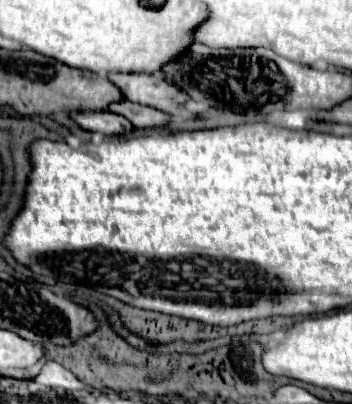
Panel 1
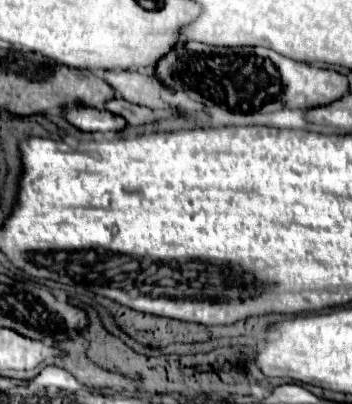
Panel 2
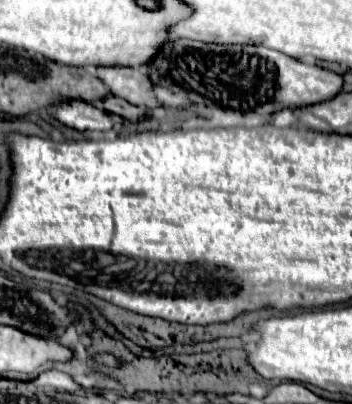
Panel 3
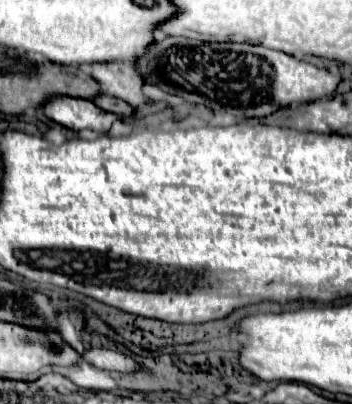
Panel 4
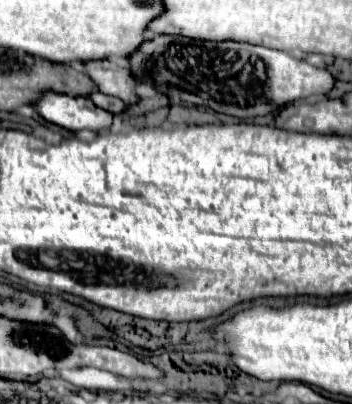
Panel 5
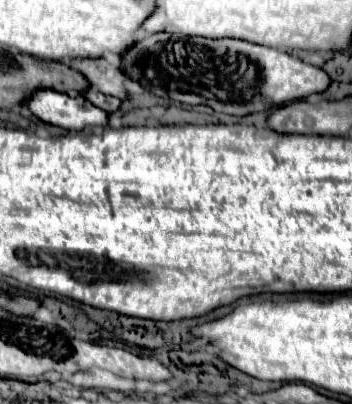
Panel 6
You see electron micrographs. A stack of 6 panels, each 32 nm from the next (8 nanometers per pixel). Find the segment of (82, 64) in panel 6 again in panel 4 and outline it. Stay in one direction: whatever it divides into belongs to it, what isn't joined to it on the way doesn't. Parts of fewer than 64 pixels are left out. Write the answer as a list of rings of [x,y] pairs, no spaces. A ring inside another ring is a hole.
[[[110,62],[110,64],[92,64],[92,76],[102,84],[104,94],[112,94],[116,98],[126,100],[132,106],[148,104],[150,100],[144,96],[142,86],[144,78],[136,68],[128,62]]]

